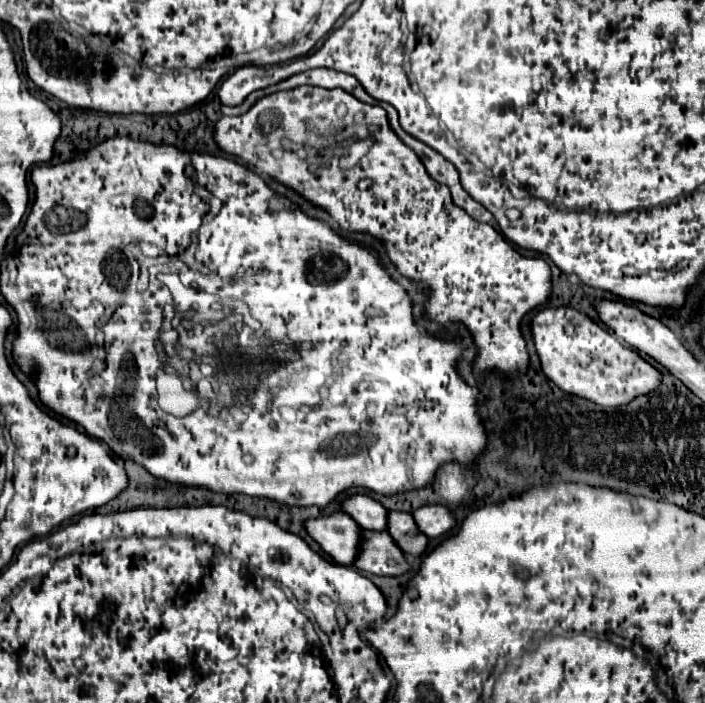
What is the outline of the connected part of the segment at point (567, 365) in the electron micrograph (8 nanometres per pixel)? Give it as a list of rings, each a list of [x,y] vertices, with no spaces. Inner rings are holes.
[[[570,306],[542,308],[530,318],[530,330],[542,372],[562,388],[562,392],[586,398],[598,406],[624,406],[638,396],[654,392],[662,384],[664,376],[658,368],[610,336],[588,314]]]

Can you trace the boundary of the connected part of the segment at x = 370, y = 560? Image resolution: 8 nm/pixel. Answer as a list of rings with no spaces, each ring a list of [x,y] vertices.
[[[364,530],[364,544],[354,562],[358,570],[378,574],[378,576],[402,576],[410,572],[410,564],[404,552],[394,544],[388,534],[382,532],[366,532]]]

